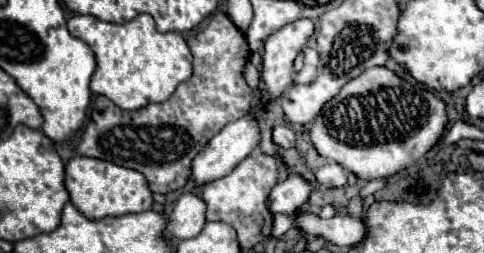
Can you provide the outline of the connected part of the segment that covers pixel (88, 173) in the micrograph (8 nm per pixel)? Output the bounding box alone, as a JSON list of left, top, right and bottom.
[65,155,153,219]

